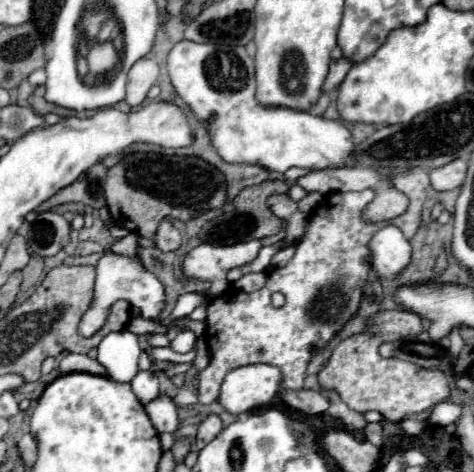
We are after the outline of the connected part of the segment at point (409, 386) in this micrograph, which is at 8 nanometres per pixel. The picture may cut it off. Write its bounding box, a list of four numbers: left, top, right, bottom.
[318,310,450,422]

